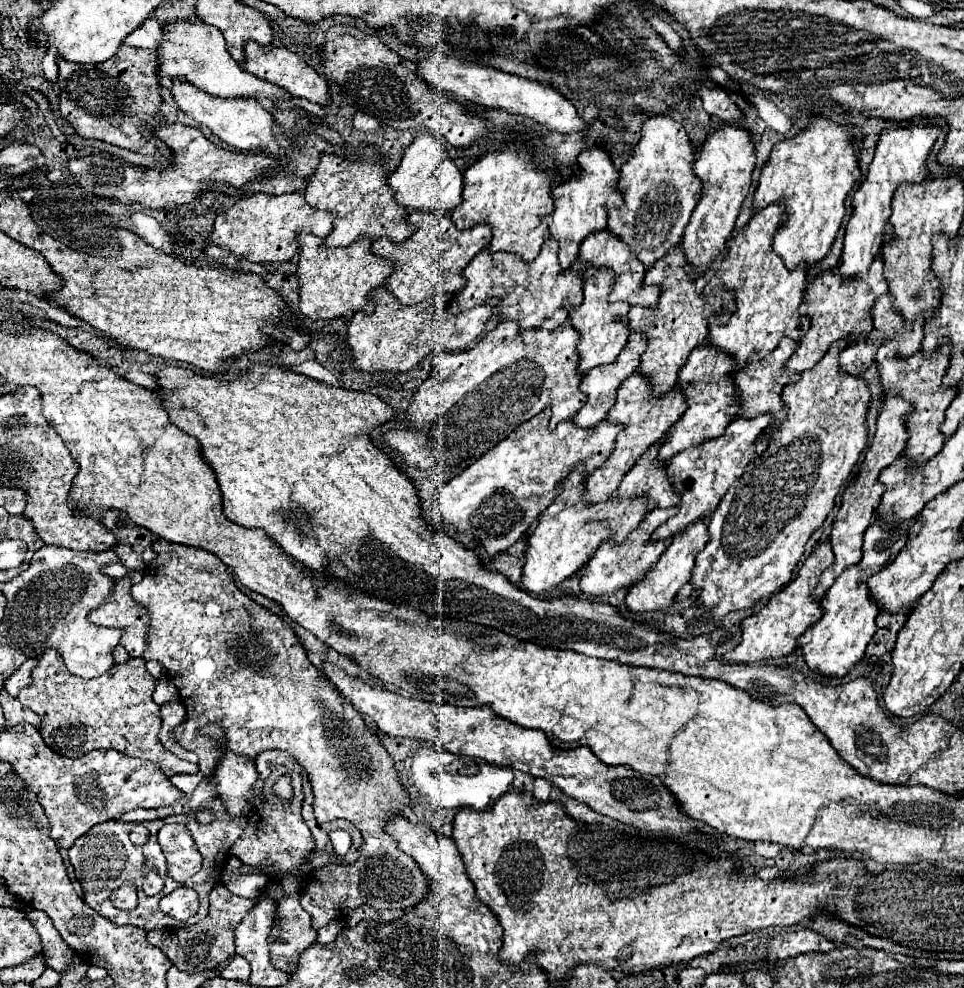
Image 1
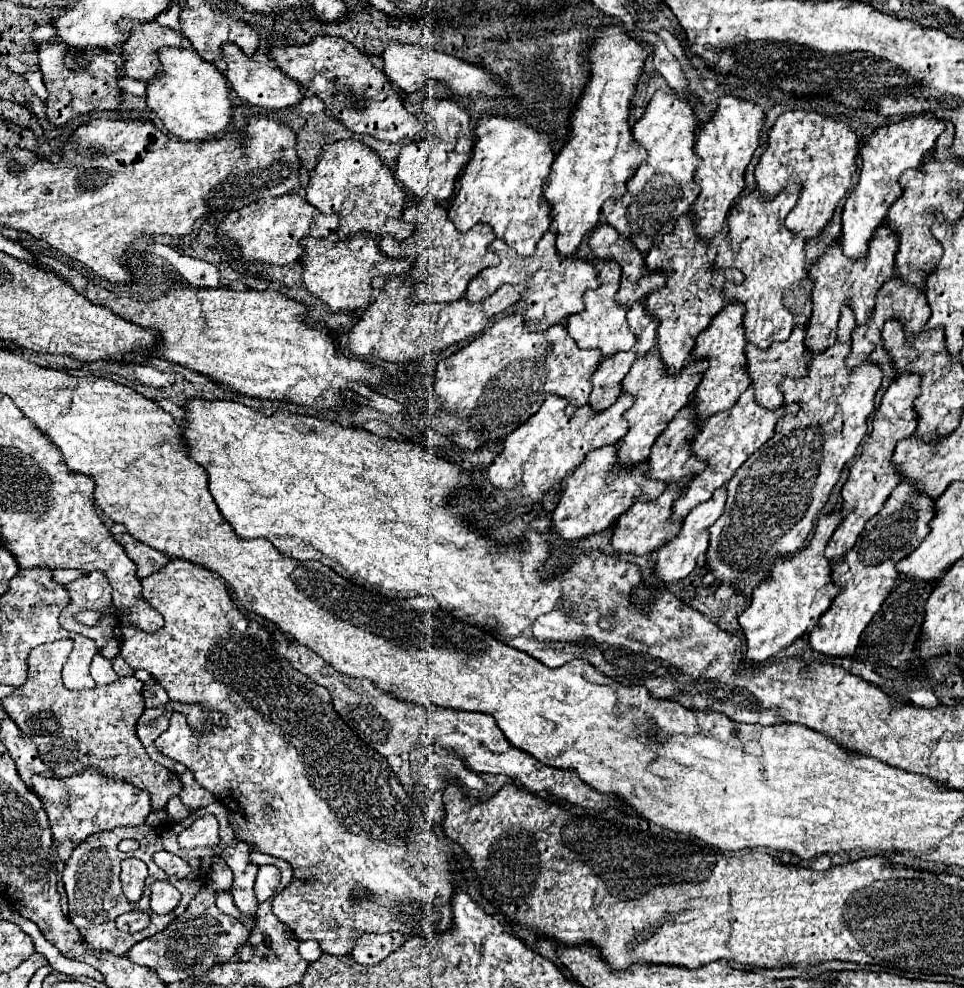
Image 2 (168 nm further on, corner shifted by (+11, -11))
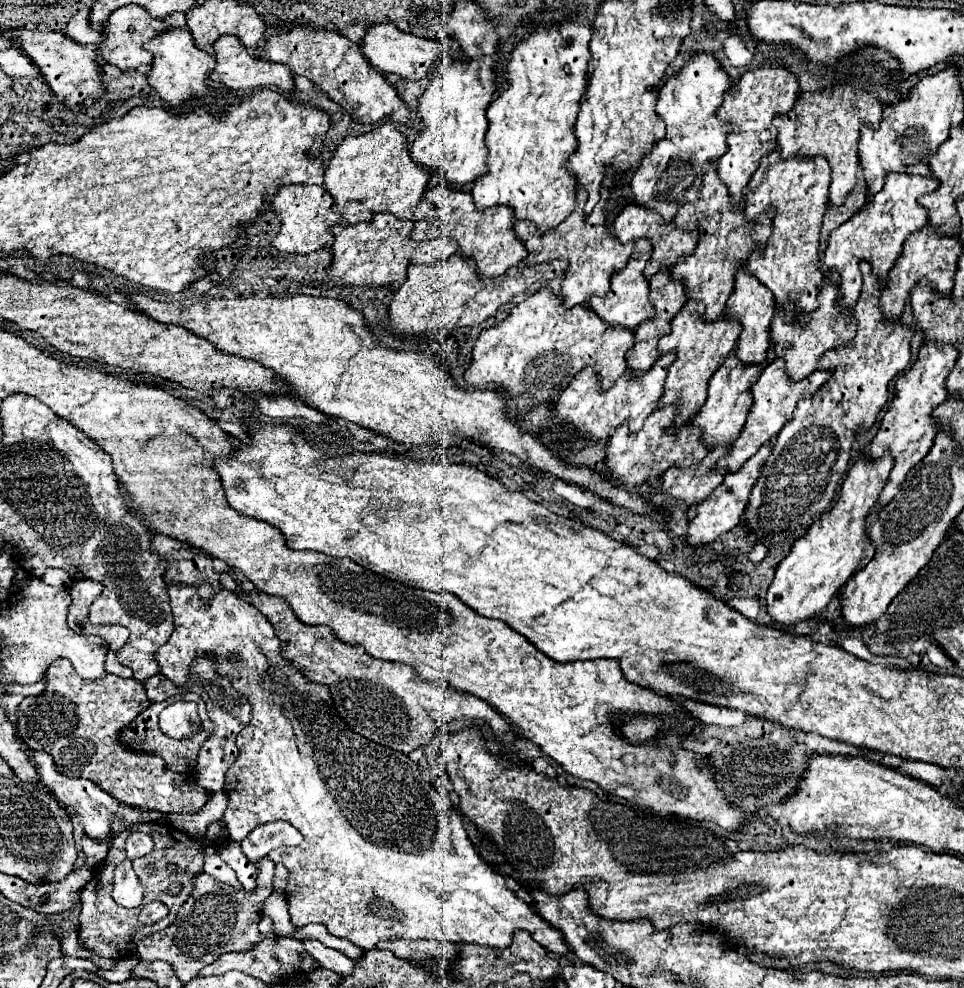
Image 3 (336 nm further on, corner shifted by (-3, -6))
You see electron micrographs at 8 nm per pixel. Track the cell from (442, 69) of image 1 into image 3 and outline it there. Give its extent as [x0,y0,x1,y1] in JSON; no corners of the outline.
[362,24,446,80]

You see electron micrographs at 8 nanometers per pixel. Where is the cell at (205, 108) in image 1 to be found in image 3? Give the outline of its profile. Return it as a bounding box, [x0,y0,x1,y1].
[144,28,214,108]

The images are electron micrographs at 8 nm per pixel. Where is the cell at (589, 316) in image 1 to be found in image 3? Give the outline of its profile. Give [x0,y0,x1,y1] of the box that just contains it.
[590,240,654,330]

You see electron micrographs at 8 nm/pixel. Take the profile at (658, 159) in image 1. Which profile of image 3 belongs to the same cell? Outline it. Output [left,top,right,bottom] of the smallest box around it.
[630,54,730,222]

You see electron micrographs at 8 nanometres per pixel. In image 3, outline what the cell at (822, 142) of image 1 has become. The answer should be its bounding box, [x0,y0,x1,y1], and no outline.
[774,86,882,206]

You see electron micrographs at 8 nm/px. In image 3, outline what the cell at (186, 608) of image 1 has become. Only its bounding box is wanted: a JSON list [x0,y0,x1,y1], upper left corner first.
[154,584,568,956]

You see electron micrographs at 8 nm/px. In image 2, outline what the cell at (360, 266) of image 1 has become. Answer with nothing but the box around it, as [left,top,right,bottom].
[302,233,412,311]

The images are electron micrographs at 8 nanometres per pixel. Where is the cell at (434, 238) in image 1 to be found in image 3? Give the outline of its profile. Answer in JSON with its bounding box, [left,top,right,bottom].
[410,184,526,278]

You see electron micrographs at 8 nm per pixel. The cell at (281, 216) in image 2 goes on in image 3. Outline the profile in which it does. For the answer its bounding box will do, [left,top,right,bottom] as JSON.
[272,184,374,254]

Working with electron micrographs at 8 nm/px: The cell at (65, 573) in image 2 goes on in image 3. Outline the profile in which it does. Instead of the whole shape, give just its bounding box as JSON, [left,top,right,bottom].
[42,568,72,586]

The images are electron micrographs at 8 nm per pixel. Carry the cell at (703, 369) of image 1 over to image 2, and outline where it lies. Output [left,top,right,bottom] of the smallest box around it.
[692,301,750,421]

